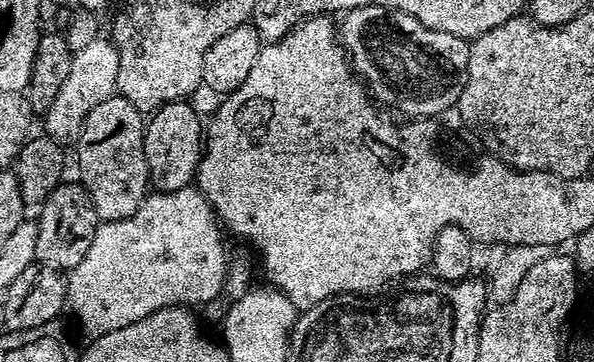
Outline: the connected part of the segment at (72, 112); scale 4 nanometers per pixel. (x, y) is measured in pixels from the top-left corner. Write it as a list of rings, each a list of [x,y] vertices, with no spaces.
[[[100,36],[97,40],[93,40],[93,44],[89,44],[89,48],[74,51],[71,56],[69,76],[57,92],[57,100],[49,104],[46,115],[42,119],[43,126],[47,129],[44,130],[46,137],[60,144],[67,144],[70,138],[71,141],[78,139],[83,132],[83,125],[89,112],[93,112],[97,104],[101,104],[116,93],[115,81],[118,67],[119,53],[106,37]]]

